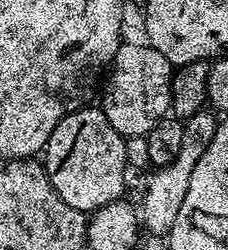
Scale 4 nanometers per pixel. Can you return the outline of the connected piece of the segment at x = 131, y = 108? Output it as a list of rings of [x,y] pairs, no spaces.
[[[123,42],[117,50],[117,54],[111,60],[111,63],[106,71],[101,92],[103,94],[99,107],[105,114],[105,118],[109,120],[109,124],[113,126],[118,133],[121,133],[124,138],[130,136],[144,136],[147,134],[157,121],[164,119],[171,107],[171,84],[174,76],[174,67],[168,59],[165,58],[160,51],[157,51],[151,45],[137,46],[136,44]]]

